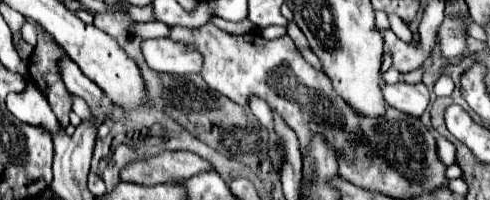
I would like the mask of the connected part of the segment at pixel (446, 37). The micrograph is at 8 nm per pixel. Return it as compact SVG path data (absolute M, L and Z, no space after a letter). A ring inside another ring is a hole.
M446 18L442 22L442 26L440 26L438 42L442 46L442 56L444 58L460 56L466 50L466 30L464 30L464 22Z

